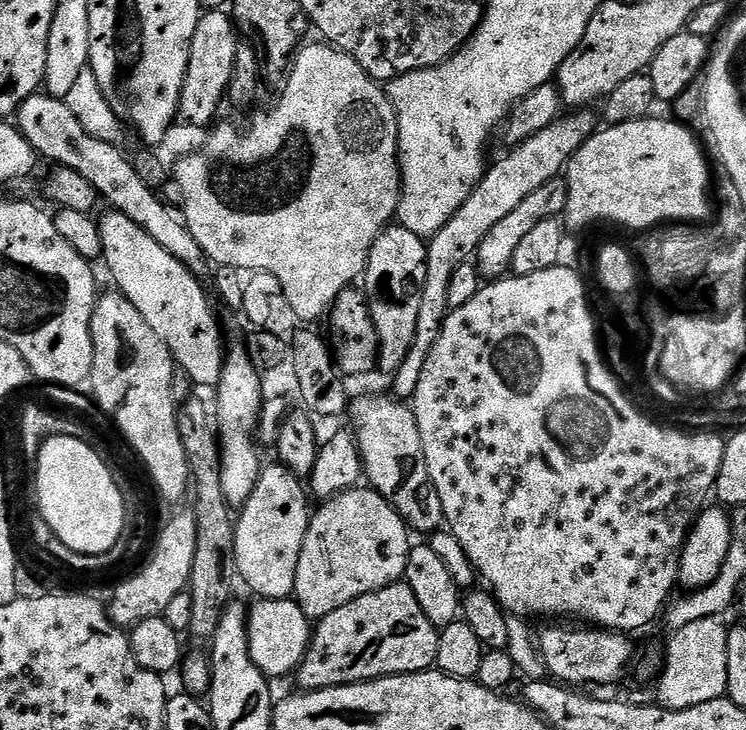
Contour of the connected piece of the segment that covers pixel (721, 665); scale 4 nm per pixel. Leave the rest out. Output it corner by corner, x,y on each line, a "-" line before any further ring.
714,616
695,620
671,633
666,652
666,666
658,682
657,705
672,712
689,709
704,702
723,699
726,694
726,641
728,622

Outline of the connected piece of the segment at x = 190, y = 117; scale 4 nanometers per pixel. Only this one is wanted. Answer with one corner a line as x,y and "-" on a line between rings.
208,10
201,15
198,30
194,30
186,78
180,91
178,116
181,121
184,119
186,123
193,124
196,128
207,129
217,119
216,111
225,103
225,92
235,68
238,47
235,27
237,28
237,25
227,11

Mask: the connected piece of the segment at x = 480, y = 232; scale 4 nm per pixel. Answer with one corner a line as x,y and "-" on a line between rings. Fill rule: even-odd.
576,110
571,114
561,115
546,130
538,130
530,138
526,138
521,144
515,145
508,153
489,167
484,177
478,182
478,186
458,206
454,218
442,226
427,241
428,261
426,262
426,286
422,290
422,306
418,313
418,334
414,334
414,346
410,346
410,354
406,354
406,362
391,377
391,395
401,402
411,401
412,396
418,390
418,378
422,378
422,366
426,366
426,358
434,346
434,342
440,333
440,327
444,325
444,318
448,315
448,295
450,294
450,278
454,278
454,270
465,262
471,261
476,255
482,238
515,210
521,202
526,202
534,190
546,186
546,182
557,179
567,169
568,161
582,145
597,131
598,120
591,116
591,111

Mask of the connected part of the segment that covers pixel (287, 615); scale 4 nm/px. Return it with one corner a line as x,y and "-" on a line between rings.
295,599
261,600
248,608
248,649
254,666
262,670
269,678
275,676
291,677
299,669
304,655
308,652
308,643
312,640
313,625
308,616
296,605

